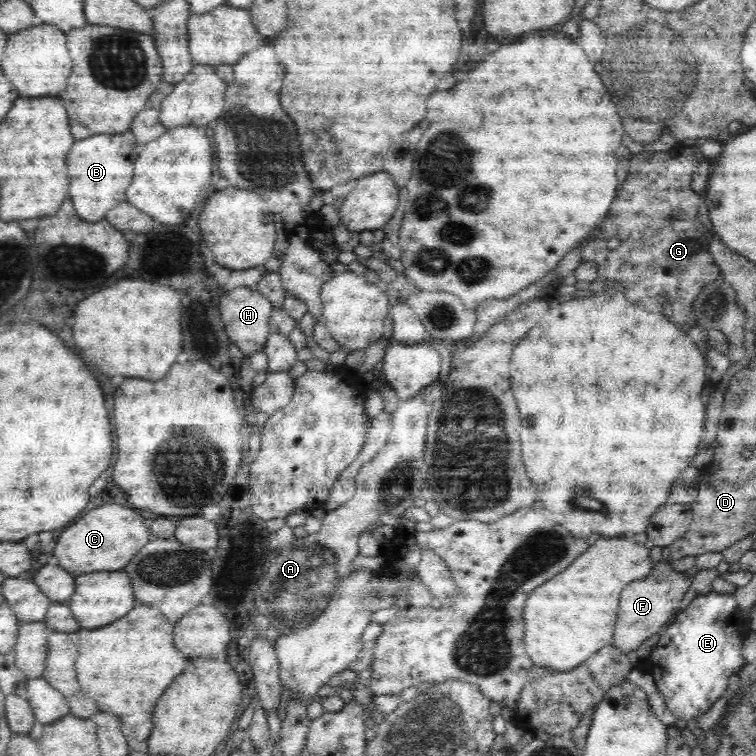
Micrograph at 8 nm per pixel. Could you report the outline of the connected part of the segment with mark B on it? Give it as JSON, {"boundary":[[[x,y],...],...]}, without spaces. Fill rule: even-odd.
{"boundary":[[[126,131],[116,134],[96,134],[92,138],[84,138],[80,142],[76,142],[68,154],[68,174],[70,174],[70,196],[72,196],[72,202],[76,206],[76,212],[78,217],[88,222],[96,222],[105,218],[108,214],[108,210],[112,210],[118,202],[124,202],[126,196],[126,188],[134,176],[132,172],[132,164],[134,164],[134,158],[138,156],[136,150],[136,138],[132,131]]]}

